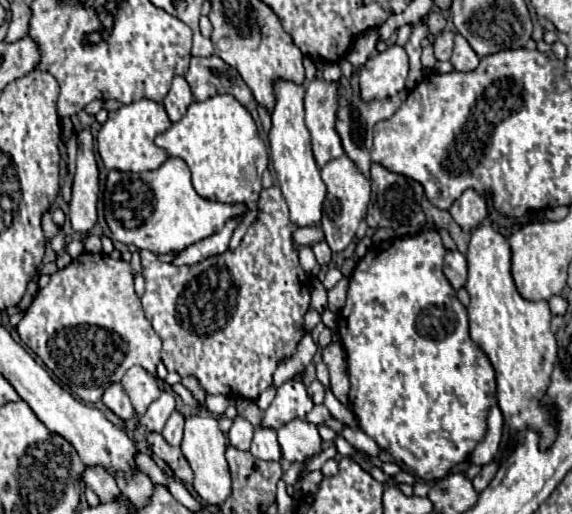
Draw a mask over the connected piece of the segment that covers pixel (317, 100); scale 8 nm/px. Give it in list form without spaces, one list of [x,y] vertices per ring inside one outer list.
[[[315,63],[319,75],[315,81],[307,83],[305,95],[305,123],[311,133],[311,147],[317,167],[323,167],[331,159],[341,157],[343,145],[335,131],[335,91],[337,83],[327,83],[321,77],[323,63]]]

